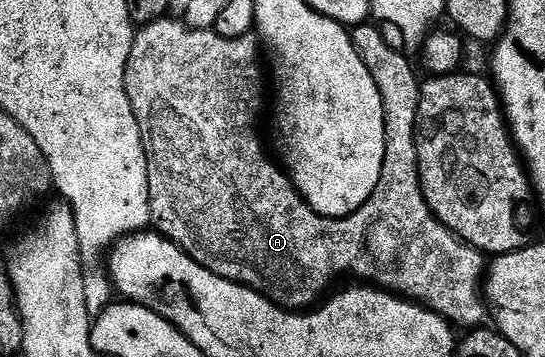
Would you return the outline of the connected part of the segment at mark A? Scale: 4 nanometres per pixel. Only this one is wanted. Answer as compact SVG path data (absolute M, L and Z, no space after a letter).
M163 19L153 21L141 26L134 34L132 51L128 55L128 67L124 75L124 87L128 91L128 103L132 103L132 111L140 123L140 135L146 152L146 166L148 167L148 191L150 192L150 219L153 228L162 236L166 237L174 245L178 245L200 267L212 271L229 281L239 281L257 293L263 293L277 305L291 311L306 311L317 306L323 300L326 288L337 279L341 273L354 272L355 278L366 283L373 283L379 289L385 289L405 297L418 304L426 306L434 313L446 318L451 325L461 327L463 330L473 331L485 326L488 321L488 306L484 296L484 278L488 268L487 254L482 253L476 247L461 241L460 238L428 207L428 203L422 194L422 184L418 174L418 156L416 155L416 115L418 114L418 90L420 88L420 77L414 74L410 61L405 57L407 54L401 48L393 49L391 38L382 34L381 28L374 23L363 23L353 26L352 36L354 46L364 59L364 67L372 75L372 79L378 83L378 90L382 92L382 106L386 112L386 154L384 155L384 167L380 175L380 183L376 183L376 191L348 217L322 217L311 207L298 193L298 188L291 181L289 173L282 168L281 164L273 156L266 154L262 146L262 137L258 134L258 120L262 117L262 65L258 62L258 49L260 53L260 41L253 32L246 33L242 37L221 37L219 33L208 29L192 29L185 20L170 21Z

